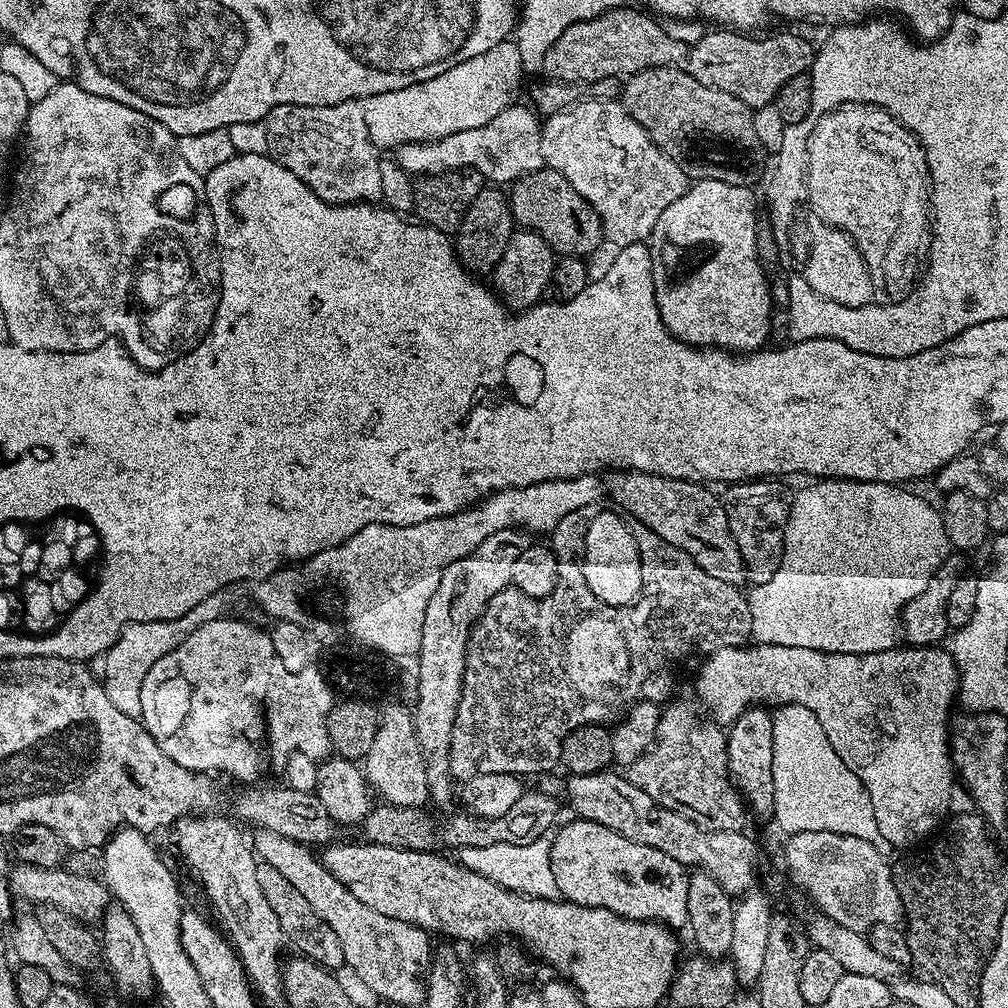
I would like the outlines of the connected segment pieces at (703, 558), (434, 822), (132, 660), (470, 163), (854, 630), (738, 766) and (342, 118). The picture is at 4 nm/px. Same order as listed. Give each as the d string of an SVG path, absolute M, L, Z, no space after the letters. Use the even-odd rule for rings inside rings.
M612 470L606 476L606 492L621 513L629 512L632 520L642 523L658 538L670 542L670 546L678 546L706 574L719 578L737 586L748 579L742 554L738 550L738 542L734 534L730 534L730 522L726 518L724 501L719 495L711 492L711 487L695 480L675 480L649 472L633 472L631 470ZM608 476L608 480L607 480Z
M530 790L525 791L502 817L480 817L470 811L460 810L450 813L444 821L440 821L434 813L427 812L429 809L424 806L395 808L392 804L381 803L379 807L373 807L364 817L363 839L369 844L409 848L415 852L434 852L443 849L443 844L453 850L470 846L494 846L498 842L522 846L526 842L534 842L540 836L548 836L553 831L557 823L556 815L560 812L554 797L547 796L544 792L530 792Z
M217 594L198 602L198 606L194 606L194 610L186 610L182 618L138 622L124 627L122 634L114 642L114 646L110 646L102 657L102 663L104 663L102 683L106 694L110 697L110 702L114 702L118 710L122 710L124 714L139 717L142 710L140 691L146 674L150 674L150 666L154 666L154 662L158 662L162 654L170 654L170 650L174 650L174 646L178 646L187 636L194 634L198 626L206 626L206 622L221 619L227 613L224 611L228 608L227 602L222 597L223 595Z
M513 102L502 110L502 114L494 114L486 126L474 126L474 130L458 130L458 134L446 134L446 138L437 140L402 144L395 149L394 159L397 166L412 178L434 172L449 172L454 168L473 168L485 181L496 186L508 186L526 174L545 167L541 127L541 117L531 107L523 108L519 102Z
M820 478L815 482L808 482L801 492L797 491L792 497L792 505L790 506L790 518L788 525L784 531L784 553L782 554L782 562L778 566L778 574L774 574L774 578L770 578L770 582L762 582L755 585L747 593L750 615L753 618L753 630L751 639L758 644L773 644L774 646L806 646L810 650L822 650L823 652L837 652L838 654L874 654L875 652L885 652L891 648L897 647L899 637L902 632L902 613L906 605L914 598L918 598L918 594L922 594L922 590L926 590L926 586L930 582L933 574L944 565L944 561L950 555L950 545L946 538L946 530L942 526L942 518L940 517L940 508L937 505L924 504L924 500L920 496L915 496L912 492L907 492L909 489L904 486L895 484L883 484L882 482L866 482L865 480L837 480L835 478Z
M767 707L748 708L727 729L728 775L740 793L745 805L756 816L771 817L774 806L774 730L772 712Z
M360 100L338 102L334 106L274 106L274 110L268 112L262 123L266 130L267 155L286 166L290 174L298 174L305 186L314 190L314 194L318 194L318 198L322 198L328 204L359 204L381 199L381 157L376 145L372 143L370 130L366 130L366 114Z

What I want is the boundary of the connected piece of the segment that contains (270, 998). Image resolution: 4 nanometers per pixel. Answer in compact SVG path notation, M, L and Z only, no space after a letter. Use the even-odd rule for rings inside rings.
M189 814L176 821L174 831L180 837L176 844L185 860L196 871L216 910L215 919L227 941L236 950L244 972L255 990L270 1004L285 1003L284 970L282 957L285 955L284 931L274 914L262 886L258 886L258 857L253 845L235 828L237 825L217 814Z

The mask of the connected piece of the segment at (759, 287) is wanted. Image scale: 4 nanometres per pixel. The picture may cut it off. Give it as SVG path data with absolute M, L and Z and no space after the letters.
M719 178L710 180L697 179L686 190L686 194L682 194L682 198L678 198L678 202L670 202L670 206L666 206L666 210L662 210L662 214L654 226L650 237L650 247L652 250L654 298L658 306L658 314L666 326L666 330L670 330L670 334L684 344L691 344L694 348L723 348L724 351L733 354L747 354L755 352L769 343L772 336L772 313L774 309L772 307L770 285L764 276L764 271L758 262L758 254L756 253L758 213L756 213L756 200L752 197L752 191L751 187L734 186Z

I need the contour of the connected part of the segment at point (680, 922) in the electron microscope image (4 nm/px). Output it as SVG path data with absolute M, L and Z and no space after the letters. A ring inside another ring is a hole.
M572 818L569 824L562 824L551 837L551 862L554 882L558 882L558 890L563 899L572 904L580 904L583 908L605 908L631 920L659 922L673 930L680 930L680 927L688 924L686 894L689 873L684 865L674 862L674 858L667 854L662 854L662 850L630 842L622 838L622 834L614 834L614 830L606 826L598 826L598 822Z

